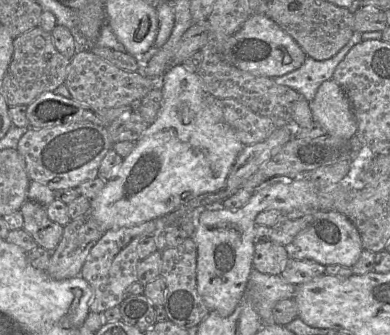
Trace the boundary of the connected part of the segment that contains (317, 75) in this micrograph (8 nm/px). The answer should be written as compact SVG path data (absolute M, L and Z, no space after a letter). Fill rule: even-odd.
M354 31L347 44L328 60L318 61L307 56L300 68L274 78L275 82L294 89L304 96L309 103L312 102L319 86L324 81L332 79L338 64L353 46L362 42L361 34Z

